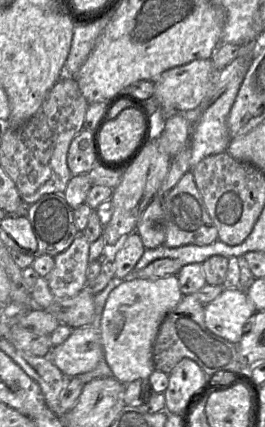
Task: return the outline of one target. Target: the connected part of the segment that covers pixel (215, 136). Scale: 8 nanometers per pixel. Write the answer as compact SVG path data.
M234 80L232 86L203 112L198 123L192 127L190 168L210 155L227 150L230 143L227 120L241 83Z

